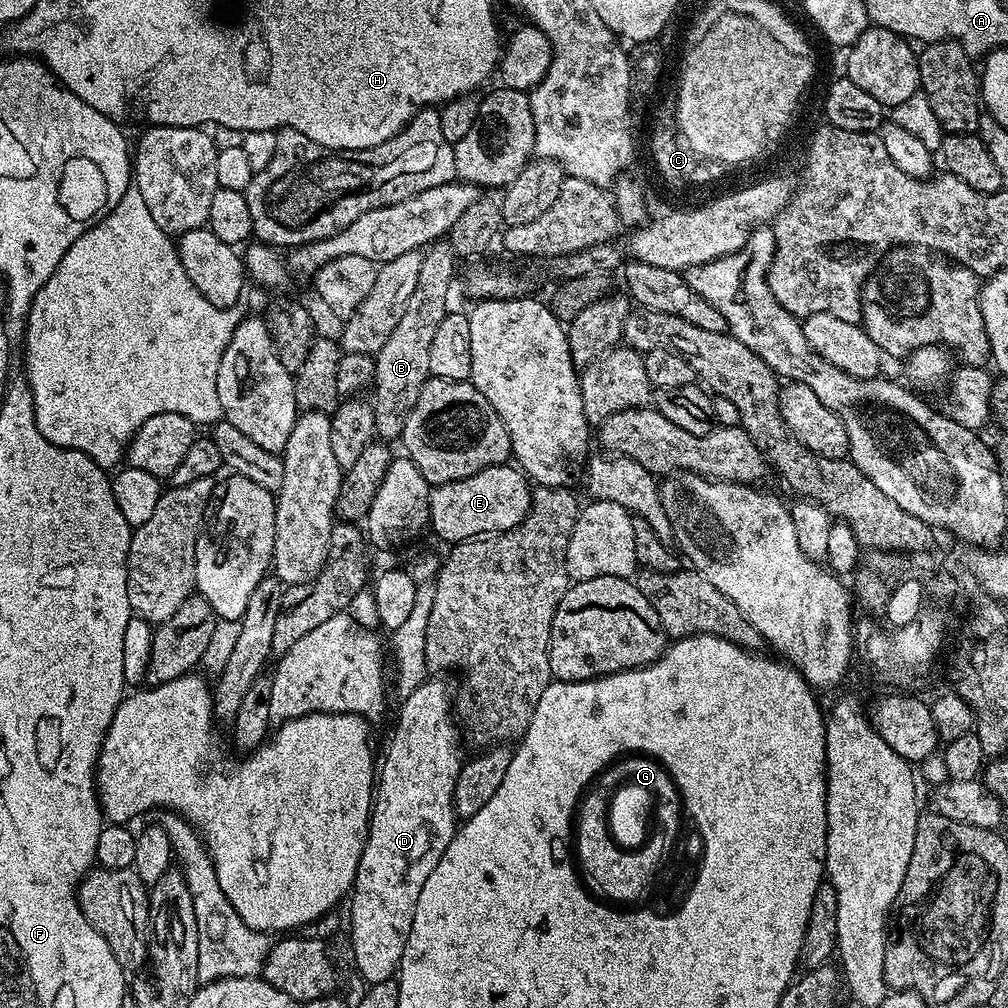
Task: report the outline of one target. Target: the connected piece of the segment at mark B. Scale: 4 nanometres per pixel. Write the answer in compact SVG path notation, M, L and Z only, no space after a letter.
M435 242L427 247L422 260L422 270L418 270L418 286L406 302L406 314L394 326L394 334L386 338L386 346L375 353L376 378L376 436L381 441L399 441L404 435L406 418L422 394L422 386L430 378L430 345L434 343L434 334L448 317L448 279L456 272L458 257L448 242Z

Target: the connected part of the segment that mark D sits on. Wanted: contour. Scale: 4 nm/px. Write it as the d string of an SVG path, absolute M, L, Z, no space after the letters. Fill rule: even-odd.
M428 678L424 681L423 684L420 684L413 693L410 693L407 697L402 700L400 705L400 717L396 720L396 729L392 732L392 741L388 744L388 753L385 754L384 760L382 756L382 763L378 768L378 783L374 788L374 803L372 805L372 819L368 822L368 841L366 842L366 846L362 850L362 858L358 862L358 874L356 875L356 881L352 884L352 890L350 893L350 901L352 900L352 909L348 912L348 924L352 927L352 960L356 963L356 968L360 971L360 976L362 979L366 980L369 985L385 982L386 979L393 978L397 975L400 959L402 958L402 954L404 953L404 947L406 946L406 942L410 938L410 926L414 922L414 910L418 906L418 894L422 894L422 886L426 886L426 878L430 878L430 873L434 871L434 866L438 866L438 858L442 858L442 854L446 854L446 846L450 846L450 842L456 836L456 830L458 827L458 817L456 815L456 811L454 810L454 786L456 785L456 779L458 778L458 774L460 773L460 765L462 763L462 755L460 756L460 744L456 741L456 728L452 725L452 716L454 717L454 708L450 703L450 696L448 700L448 688L443 684L443 679L440 678Z

